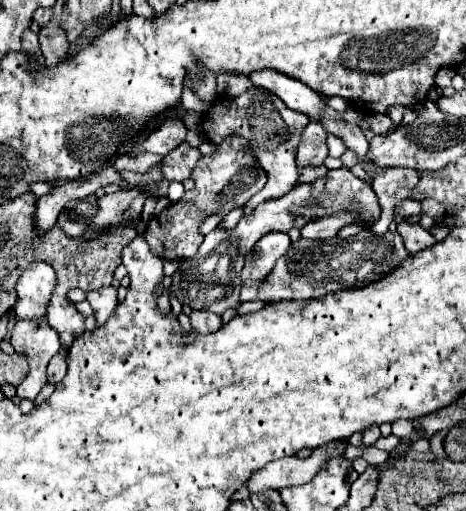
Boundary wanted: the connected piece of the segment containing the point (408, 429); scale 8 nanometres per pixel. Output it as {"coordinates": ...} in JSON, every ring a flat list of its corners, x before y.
{"coordinates":[[396,420,396,422,392,422,392,434,394,436,404,438,404,436,412,436,412,432,414,432,412,420]]}

